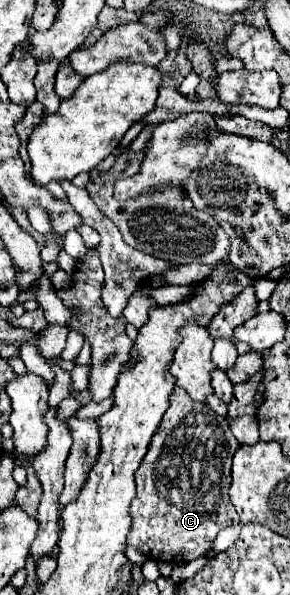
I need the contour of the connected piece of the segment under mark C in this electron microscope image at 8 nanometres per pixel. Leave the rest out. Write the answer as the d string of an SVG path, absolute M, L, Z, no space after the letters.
M175 388L169 402L171 404L163 414L163 420L153 434L143 466L137 470L137 498L131 502L133 526L127 544L151 560L185 564L205 556L213 548L213 540L219 530L239 524L239 516L229 500L231 460L239 448L239 442L231 434L227 418L215 414L207 404L191 400L185 390Z

